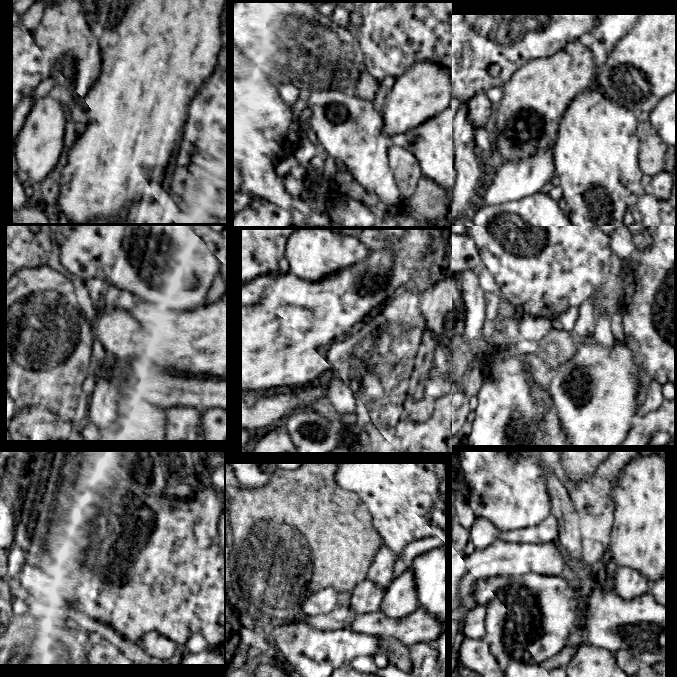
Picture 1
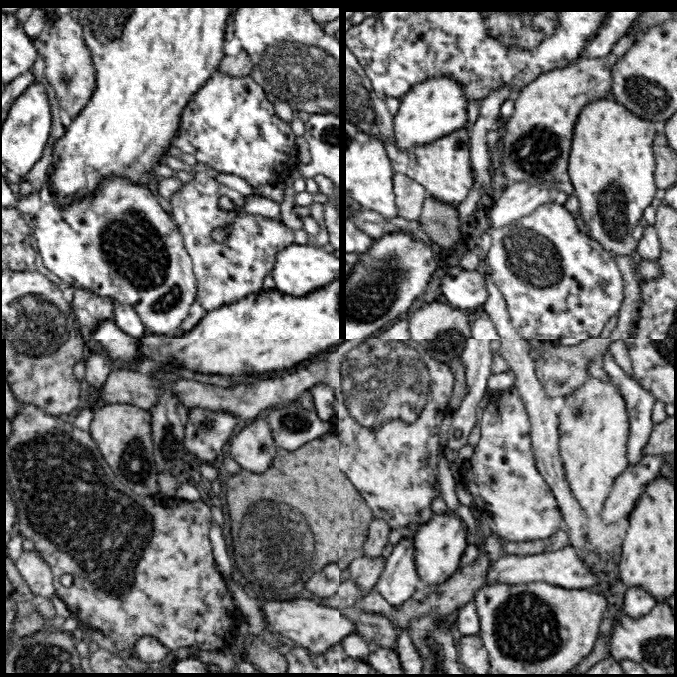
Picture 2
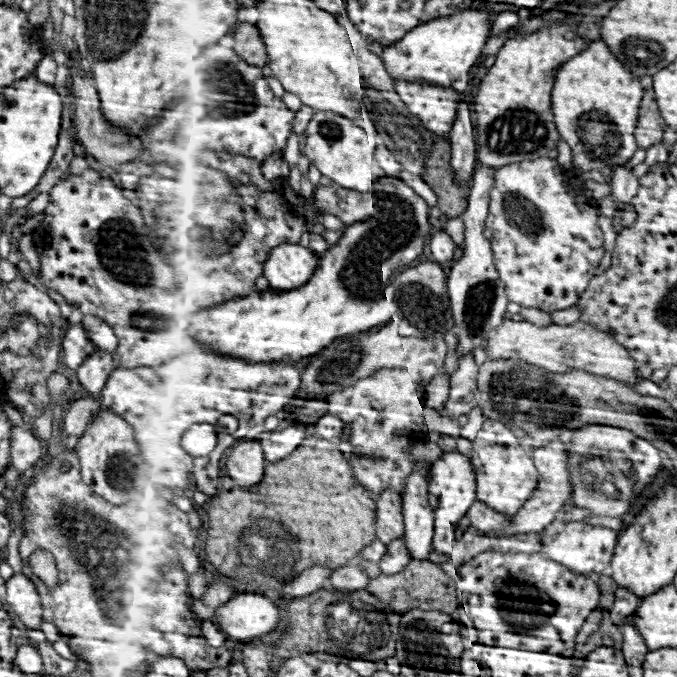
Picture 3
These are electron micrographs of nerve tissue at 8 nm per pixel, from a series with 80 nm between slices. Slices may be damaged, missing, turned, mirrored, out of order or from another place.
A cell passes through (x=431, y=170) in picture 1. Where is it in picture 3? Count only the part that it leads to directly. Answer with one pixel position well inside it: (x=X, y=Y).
(x=435, y=107)

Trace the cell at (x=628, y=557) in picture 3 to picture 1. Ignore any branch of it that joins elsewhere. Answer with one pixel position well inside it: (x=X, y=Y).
(x=651, y=526)

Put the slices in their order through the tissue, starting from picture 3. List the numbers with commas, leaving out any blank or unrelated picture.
3, 2, 1

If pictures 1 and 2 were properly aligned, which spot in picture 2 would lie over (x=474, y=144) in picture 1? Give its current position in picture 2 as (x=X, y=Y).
(x=490, y=158)

